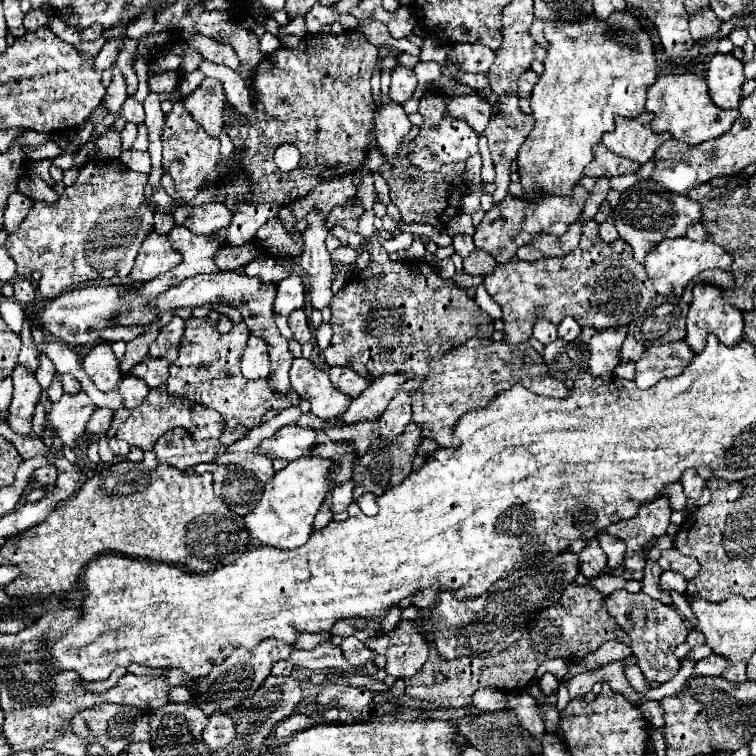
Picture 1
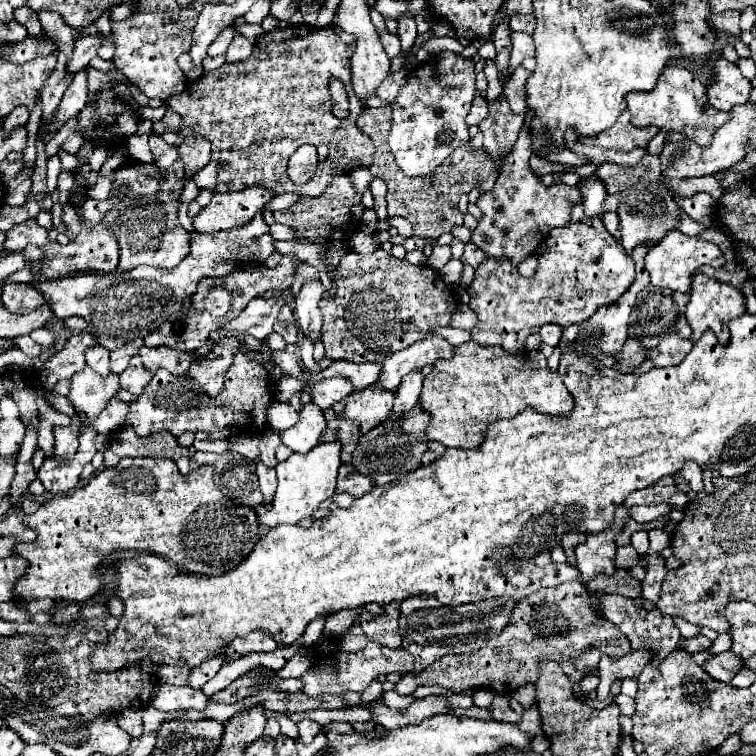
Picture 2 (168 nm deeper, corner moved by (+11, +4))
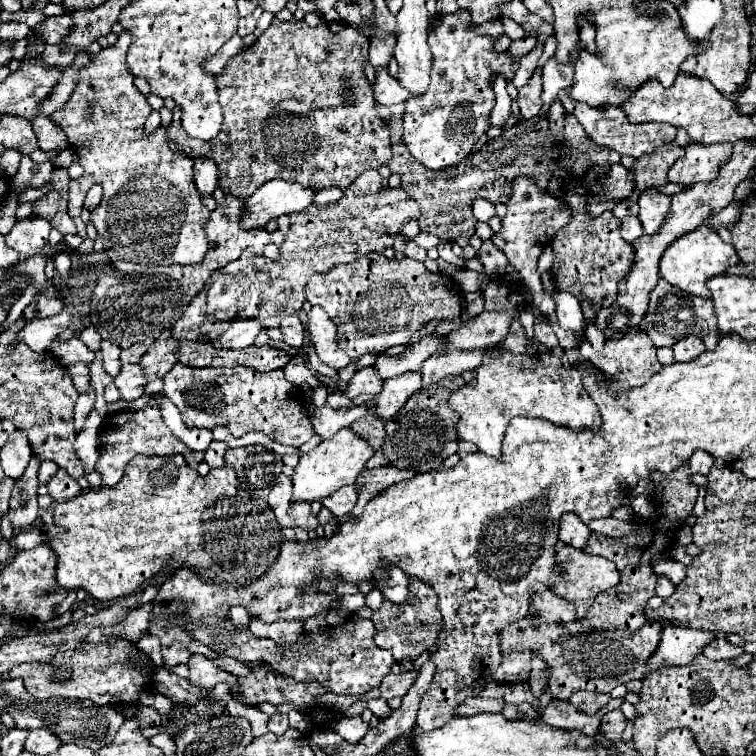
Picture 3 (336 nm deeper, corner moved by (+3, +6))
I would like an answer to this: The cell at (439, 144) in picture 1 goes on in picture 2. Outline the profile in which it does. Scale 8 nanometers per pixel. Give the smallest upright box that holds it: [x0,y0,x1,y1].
[388,51,474,177]

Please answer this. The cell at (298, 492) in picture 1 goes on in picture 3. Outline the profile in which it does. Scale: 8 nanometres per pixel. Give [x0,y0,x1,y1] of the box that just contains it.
[292,427,376,503]

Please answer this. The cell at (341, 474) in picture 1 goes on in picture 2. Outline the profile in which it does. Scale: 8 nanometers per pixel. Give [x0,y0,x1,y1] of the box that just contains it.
[322,415,360,463]

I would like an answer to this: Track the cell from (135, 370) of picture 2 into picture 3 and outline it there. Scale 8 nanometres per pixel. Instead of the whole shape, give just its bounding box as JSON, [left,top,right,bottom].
[140,331,180,379]

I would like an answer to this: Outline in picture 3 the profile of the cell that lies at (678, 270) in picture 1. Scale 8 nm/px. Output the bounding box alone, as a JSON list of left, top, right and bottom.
[660,223,740,297]

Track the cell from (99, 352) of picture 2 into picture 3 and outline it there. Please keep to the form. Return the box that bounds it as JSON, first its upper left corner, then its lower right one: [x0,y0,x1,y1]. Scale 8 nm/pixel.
[102,341,120,375]

